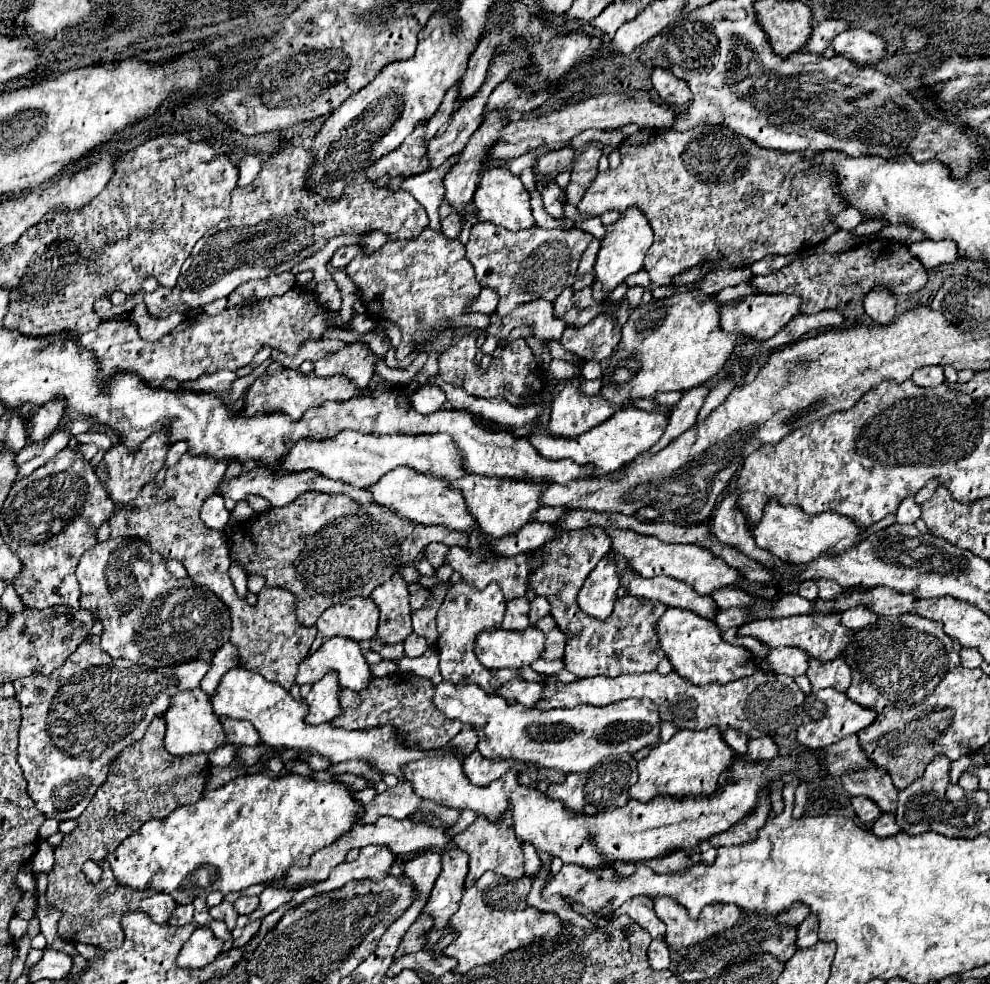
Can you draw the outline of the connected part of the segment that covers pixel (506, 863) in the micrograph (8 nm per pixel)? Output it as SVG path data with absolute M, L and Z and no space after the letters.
M510 812L504 814L498 822L490 822L488 818L478 816L474 824L470 824L464 832L454 836L452 840L460 850L466 850L470 854L470 872L468 872L468 878L466 878L466 886L472 886L486 870L500 874L500 876L506 876L506 878L512 878L512 880L524 876L522 842L514 834Z

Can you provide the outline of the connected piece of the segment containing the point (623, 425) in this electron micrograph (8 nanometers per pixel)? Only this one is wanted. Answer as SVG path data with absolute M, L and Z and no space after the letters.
M626 406L618 410L614 416L610 416L606 422L590 428L588 432L580 434L578 438L560 438L556 434L532 434L528 440L530 444L548 460L564 460L570 458L580 466L592 464L594 472L592 476L606 476L610 472L616 472L630 460L634 460L638 454L650 450L658 438L662 436L662 430L666 428L666 414L660 412L644 412L632 406Z

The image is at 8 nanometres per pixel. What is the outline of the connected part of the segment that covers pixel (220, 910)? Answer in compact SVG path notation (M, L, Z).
M222 902L222 904L214 906L214 908L210 908L210 916L212 916L214 920L222 920L222 922L226 924L228 932L232 932L232 930L234 930L234 926L236 926L238 912L234 910L234 906L232 906L230 902Z

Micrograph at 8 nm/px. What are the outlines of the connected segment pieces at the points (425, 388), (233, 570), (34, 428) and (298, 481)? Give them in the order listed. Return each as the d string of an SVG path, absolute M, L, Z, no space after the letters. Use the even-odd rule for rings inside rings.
M422 384L408 400L410 400L410 404L412 404L412 408L416 412L432 414L432 412L442 408L442 404L446 402L446 396L440 390L440 386L436 386L436 384Z
M232 564L230 566L230 578L232 578L232 582L234 582L234 586L236 586L236 592L238 592L238 596L246 596L246 592L248 592L248 588L246 588L246 574L244 574L244 570L240 568L240 566L236 566L236 564Z
M52 398L50 402L42 404L38 408L38 412L32 416L28 442L30 444L32 442L40 442L48 434L52 434L56 430L56 426L60 424L62 416L64 416L64 408L66 408L66 400L64 398Z
M258 468L258 470L242 472L236 478L222 478L218 482L218 488L216 488L216 494L224 496L224 498L232 498L236 502L244 500L250 494L264 496L264 498L270 500L270 504L274 508L294 502L304 492L326 492L326 494L340 494L340 492L344 492L344 494L350 494L350 498L354 498L358 502L370 502L370 494L366 494L366 490L354 490L354 486L342 486L342 482L334 482L330 478L318 478L318 474L310 474L310 472L306 472L306 474L274 474L272 472L270 474L264 468Z

